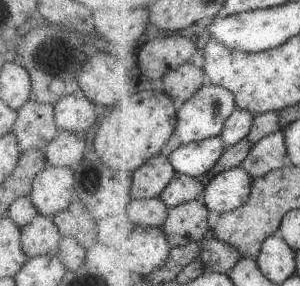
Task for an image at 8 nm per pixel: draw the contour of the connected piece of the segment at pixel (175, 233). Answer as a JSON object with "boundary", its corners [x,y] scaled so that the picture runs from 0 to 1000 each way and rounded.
{"boundary":[[[673,696],[567,727],[553,766],[550,811],[573,860],[613,860],[680,836],[697,794],[697,734]]]}

